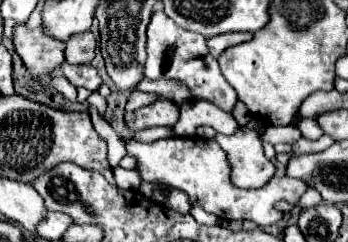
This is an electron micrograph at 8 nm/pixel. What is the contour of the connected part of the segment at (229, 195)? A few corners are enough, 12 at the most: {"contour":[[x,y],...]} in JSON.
{"contour":[[207,138],[127,140],[145,182],[257,226],[281,218],[309,188],[273,178],[261,190],[231,182],[225,150]]}

